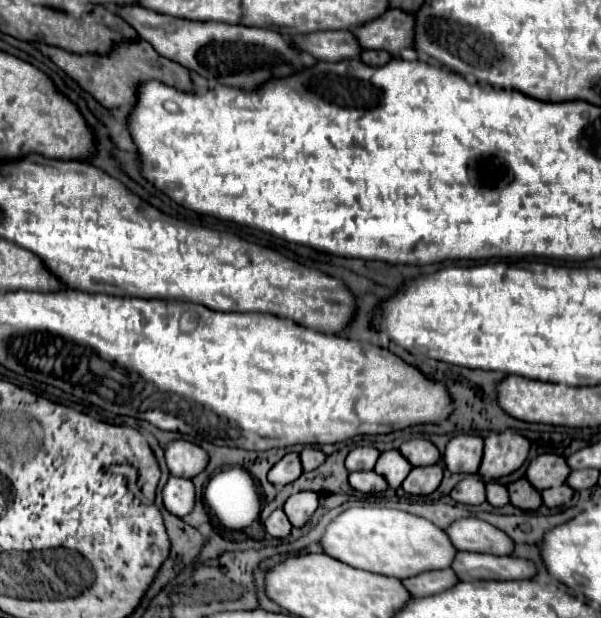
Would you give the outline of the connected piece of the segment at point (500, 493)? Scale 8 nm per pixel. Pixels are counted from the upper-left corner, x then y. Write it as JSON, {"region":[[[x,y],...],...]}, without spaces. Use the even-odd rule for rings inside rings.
{"region":[[[487,483],[487,501],[493,505],[493,507],[503,507],[509,503],[509,493],[507,493],[507,487],[505,485],[499,485],[499,483]]]}

